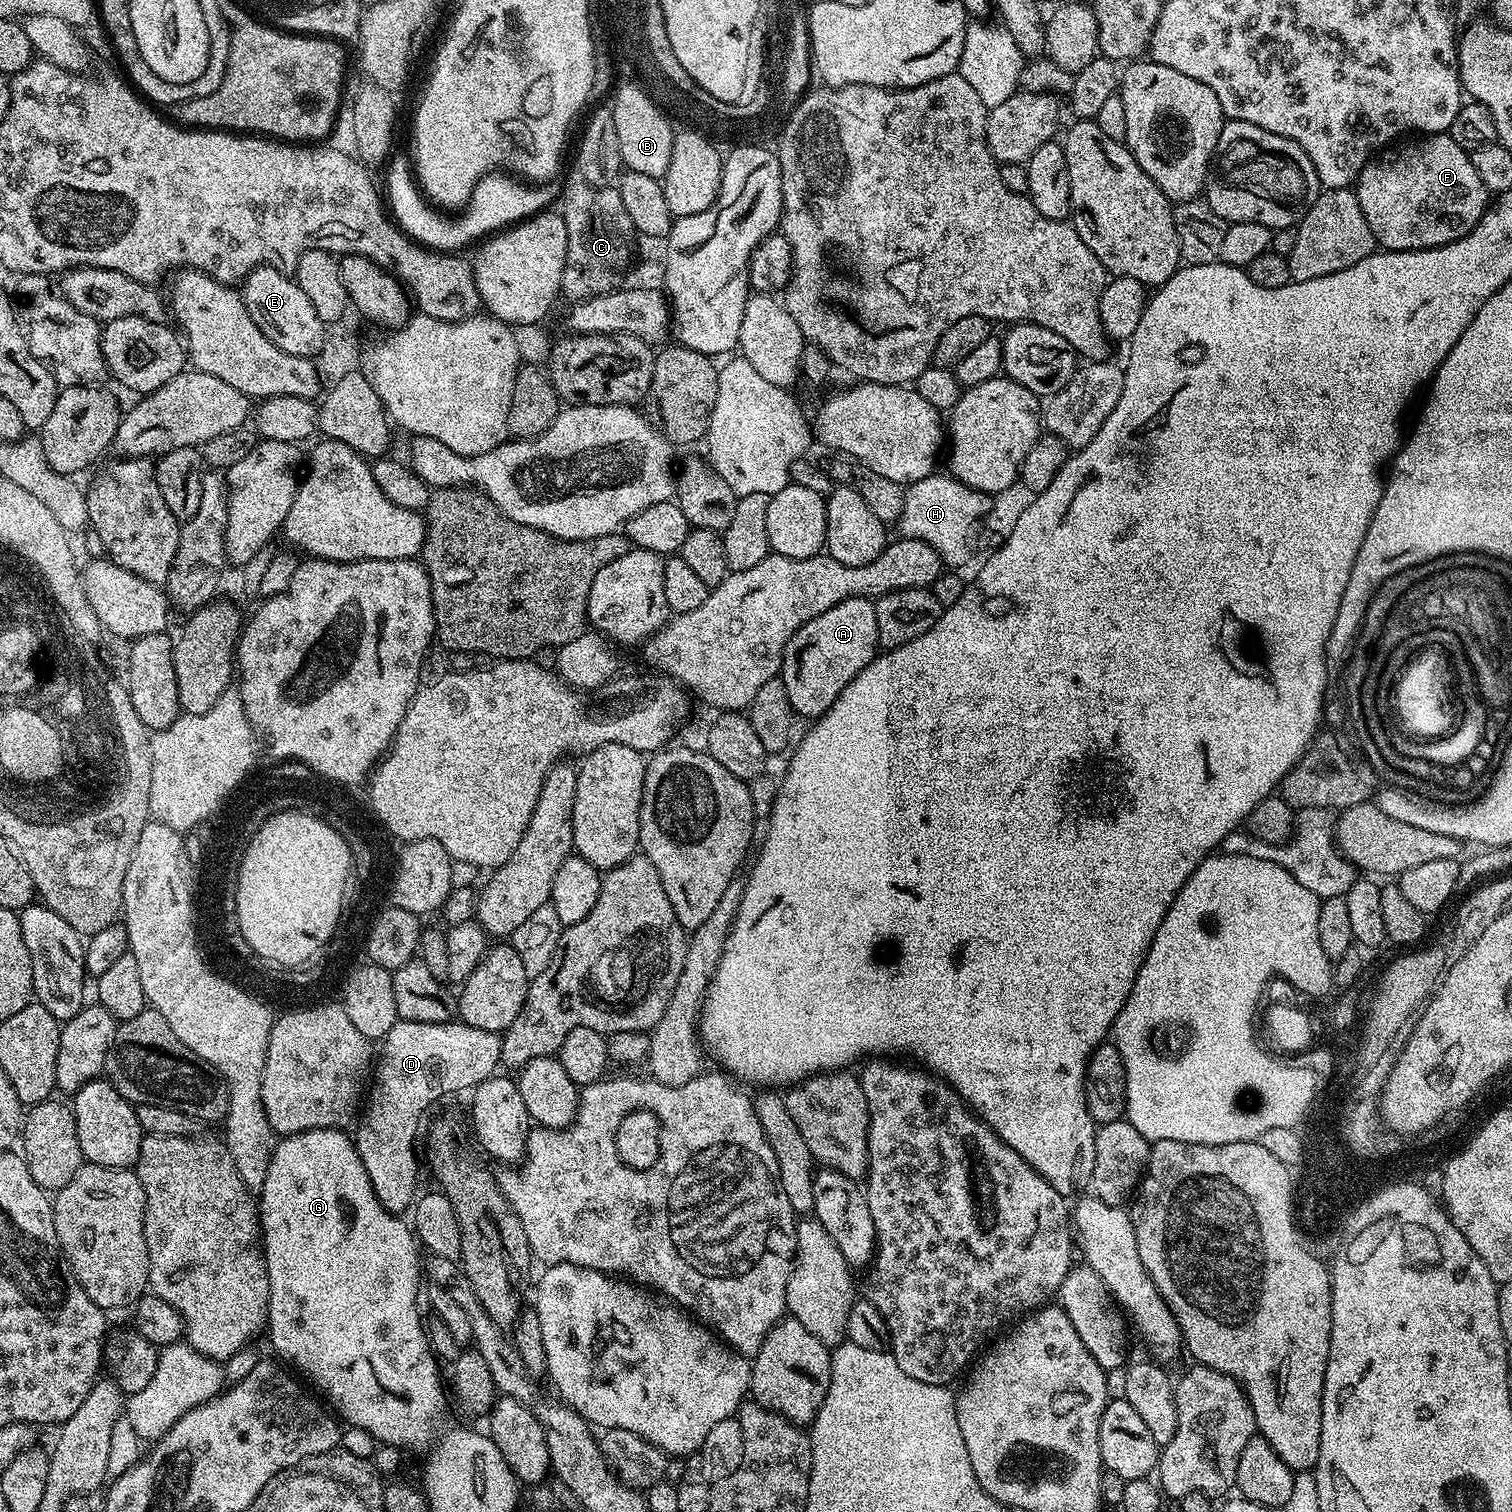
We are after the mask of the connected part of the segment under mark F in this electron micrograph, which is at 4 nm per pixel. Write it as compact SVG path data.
M1433 133L1421 138L1416 142L1412 142L1406 146L1402 146L1392 152L1385 151L1376 159L1369 161L1364 165L1363 170L1357 176L1354 185L1356 197L1359 200L1359 206L1362 207L1362 214L1366 217L1366 222L1370 225L1370 230L1374 234L1377 243L1385 251L1416 251L1418 249L1438 248L1442 245L1456 241L1460 237L1464 237L1466 233L1481 220L1490 204L1490 194L1482 183L1482 178L1478 178L1478 172L1474 169L1471 155L1462 150L1452 136L1447 133Z

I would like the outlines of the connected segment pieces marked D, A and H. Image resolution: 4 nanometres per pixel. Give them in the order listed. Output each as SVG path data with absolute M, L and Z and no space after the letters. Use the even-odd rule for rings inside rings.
M399 1019L381 1041L372 1072L366 1105L360 1114L357 1132L354 1132L356 1149L366 1168L380 1205L388 1212L405 1213L415 1201L418 1184L418 1160L414 1142L426 1110L444 1096L450 1096L477 1085L495 1075L501 1058L503 1037L494 1031L472 1027L461 1020L442 1023L418 1023Z
M851 596L818 614L818 618L810 618L786 642L786 650L782 658L782 666L778 679L786 686L786 695L790 698L790 706L797 717L805 716L808 722L826 714L830 706L850 686L850 682L862 671L867 664L878 655L880 639L878 638L878 618L875 603L867 596Z
M933 474L907 487L904 494L903 512L896 523L899 535L903 539L924 541L940 555L941 561L952 568L961 567L970 554L970 538L978 522L986 516L991 508L991 497L985 493L966 486L955 477Z

